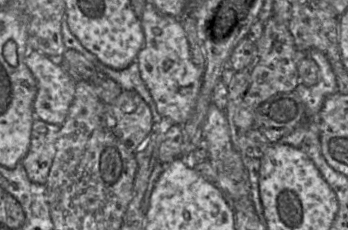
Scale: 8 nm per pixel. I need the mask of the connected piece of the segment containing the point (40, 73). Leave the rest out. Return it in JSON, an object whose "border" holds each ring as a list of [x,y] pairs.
{"border":[[[32,51],[25,63],[37,81],[37,94],[33,103],[36,118],[62,125],[75,95],[75,79],[54,59]]]}

